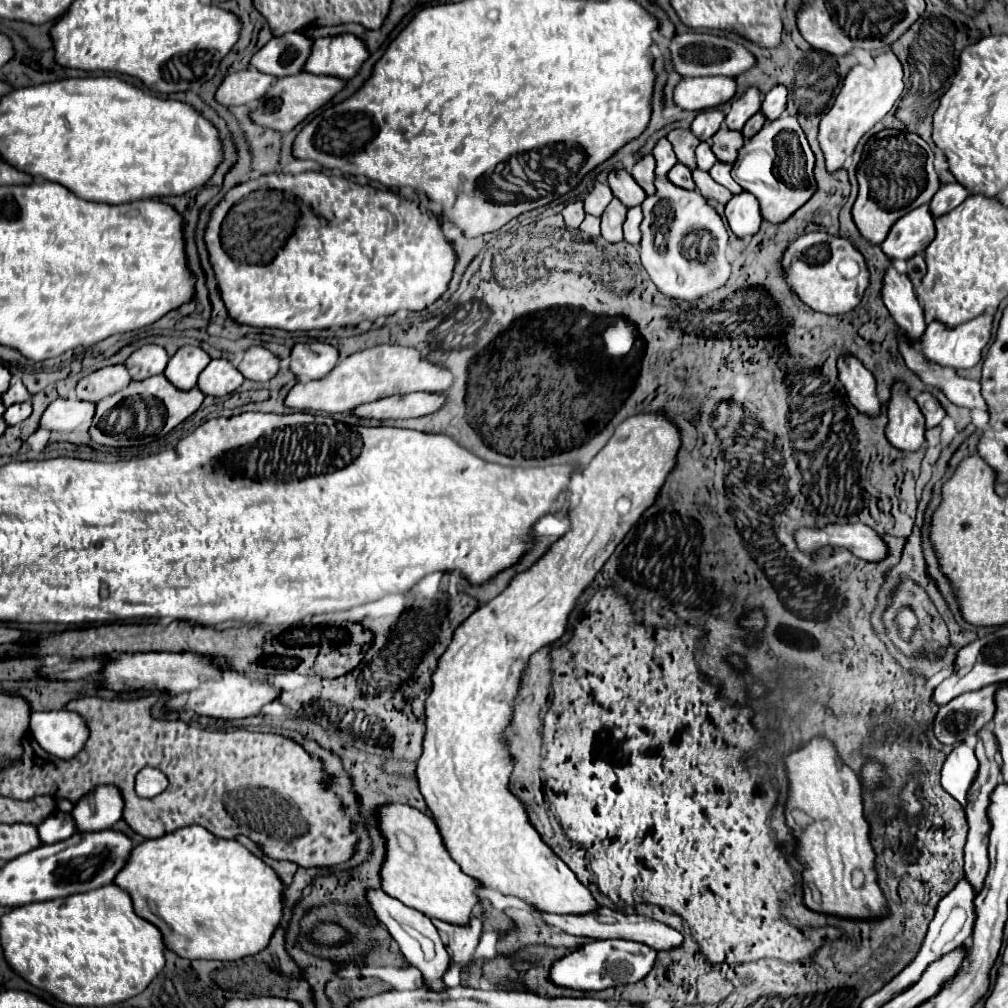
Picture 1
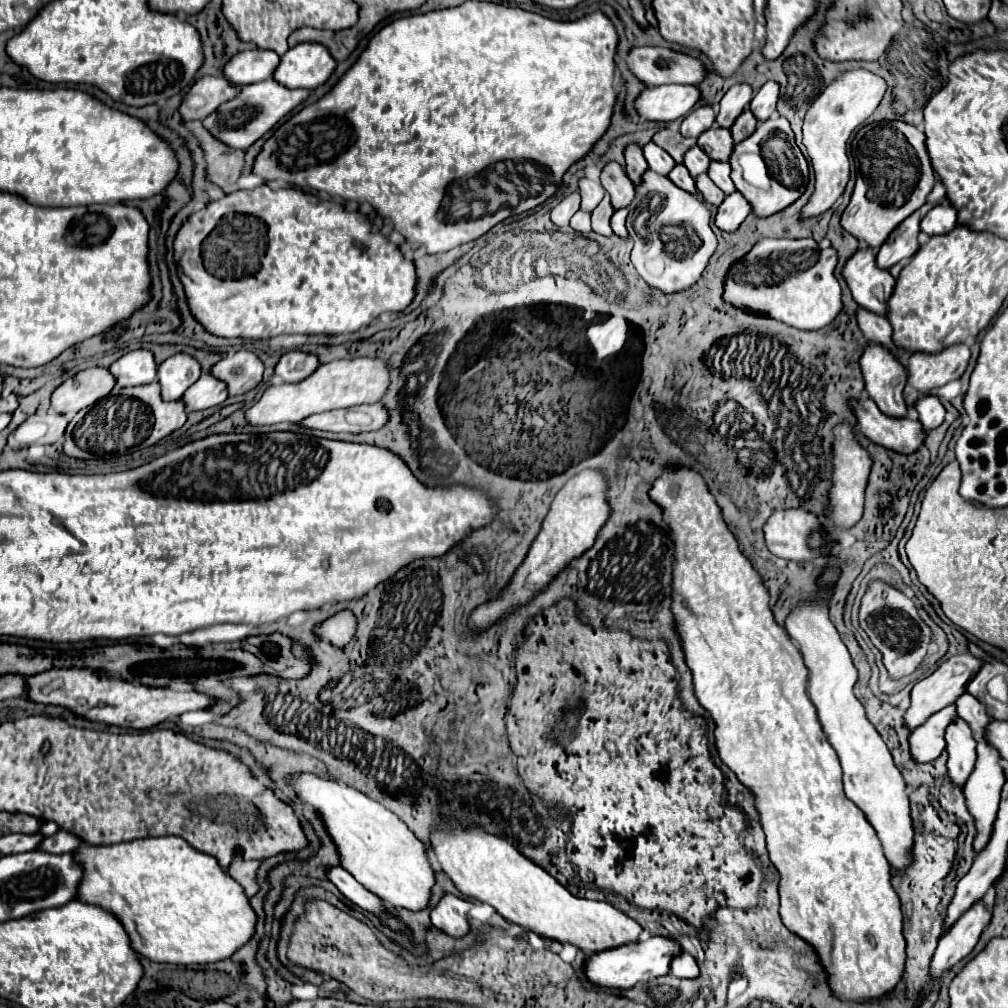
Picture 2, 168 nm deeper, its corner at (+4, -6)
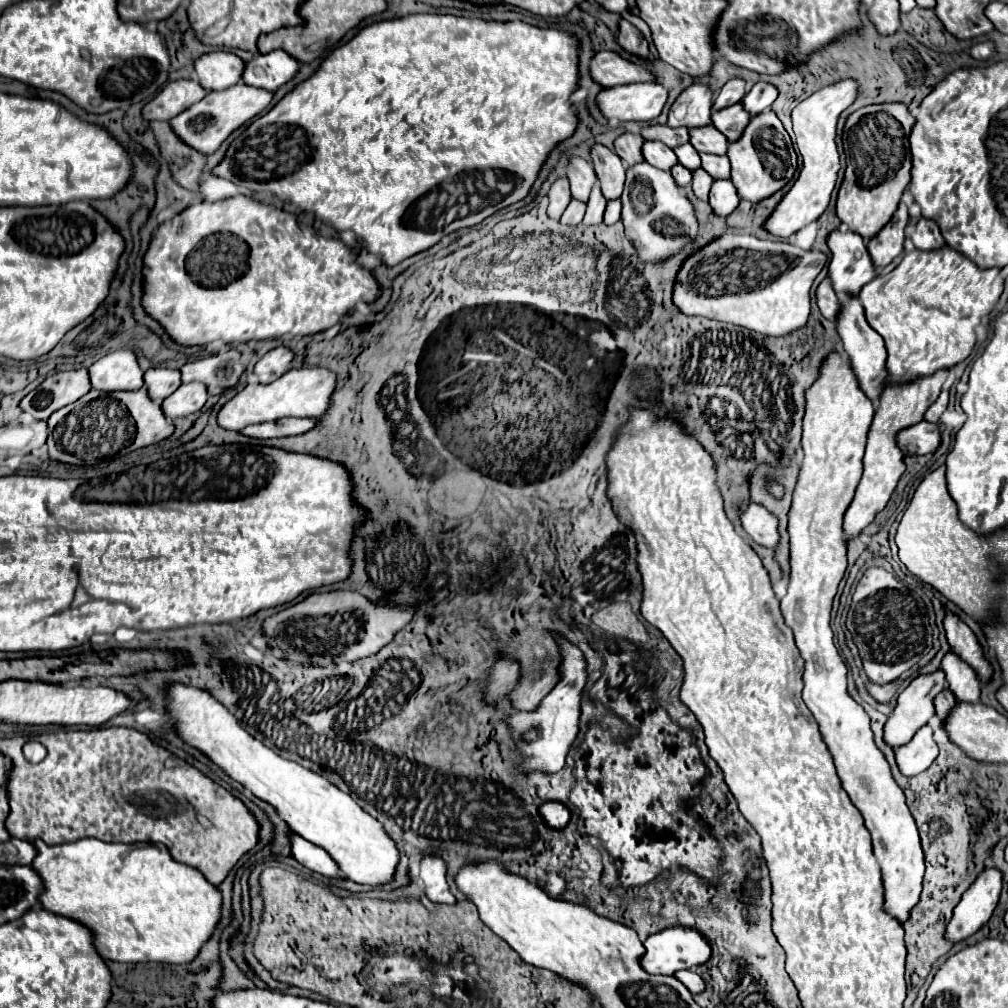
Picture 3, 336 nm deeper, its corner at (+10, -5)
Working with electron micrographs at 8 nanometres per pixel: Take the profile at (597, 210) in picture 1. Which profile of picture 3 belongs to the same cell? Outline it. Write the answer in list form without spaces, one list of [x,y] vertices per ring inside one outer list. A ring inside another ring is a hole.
[[[571,158],[567,178],[571,182],[573,198],[581,200],[581,202],[587,202],[589,194],[591,194],[591,188],[597,180],[595,172],[593,172],[593,166],[589,162],[585,162],[583,158]]]

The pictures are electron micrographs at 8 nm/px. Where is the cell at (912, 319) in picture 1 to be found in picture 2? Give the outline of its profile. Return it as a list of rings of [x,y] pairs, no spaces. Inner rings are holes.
[[[871,247],[855,251],[843,265],[843,279],[847,281],[853,301],[869,311],[883,315],[887,309],[887,297],[893,291],[895,279],[889,271],[879,269]]]

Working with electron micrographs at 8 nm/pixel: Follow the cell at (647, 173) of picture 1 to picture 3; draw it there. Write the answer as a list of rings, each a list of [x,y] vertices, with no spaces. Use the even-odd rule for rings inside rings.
[[[625,132],[615,140],[615,152],[617,156],[627,164],[627,166],[635,166],[643,160],[641,156],[641,146],[643,146],[643,138],[639,134],[631,134]]]

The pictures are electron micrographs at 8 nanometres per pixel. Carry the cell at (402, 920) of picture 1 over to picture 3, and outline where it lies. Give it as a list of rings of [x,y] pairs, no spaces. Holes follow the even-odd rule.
[[[295,834],[291,840],[291,850],[293,850],[293,858],[299,864],[303,864],[305,868],[309,868],[325,878],[333,878],[333,880],[341,878],[341,870],[339,870],[337,862],[333,862],[333,858],[325,850],[307,842],[305,838]]]

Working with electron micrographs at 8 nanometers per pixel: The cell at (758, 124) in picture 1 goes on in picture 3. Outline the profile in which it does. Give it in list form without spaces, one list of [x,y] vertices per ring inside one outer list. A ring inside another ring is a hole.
[[[739,102],[739,104],[733,104],[733,106],[725,108],[725,110],[713,112],[713,126],[717,130],[721,130],[727,136],[729,142],[735,142],[735,140],[741,138],[743,130],[747,128],[749,118],[751,116],[745,112],[743,104]]]

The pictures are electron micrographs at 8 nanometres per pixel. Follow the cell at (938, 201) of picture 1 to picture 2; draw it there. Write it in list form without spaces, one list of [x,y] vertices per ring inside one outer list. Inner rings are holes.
[[[947,201],[935,205],[921,221],[921,231],[929,237],[933,235],[945,235],[957,225],[957,211],[951,209]]]

